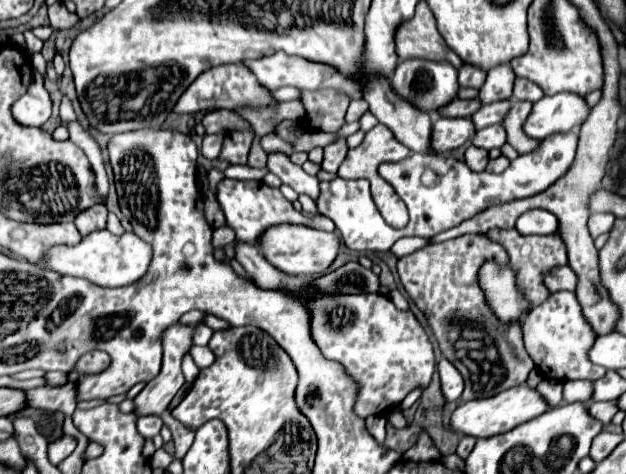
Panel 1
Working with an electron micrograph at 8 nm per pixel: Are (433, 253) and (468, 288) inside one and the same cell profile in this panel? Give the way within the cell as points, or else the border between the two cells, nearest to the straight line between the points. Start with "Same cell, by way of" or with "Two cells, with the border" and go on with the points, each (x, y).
Same cell, by way of (453, 289)

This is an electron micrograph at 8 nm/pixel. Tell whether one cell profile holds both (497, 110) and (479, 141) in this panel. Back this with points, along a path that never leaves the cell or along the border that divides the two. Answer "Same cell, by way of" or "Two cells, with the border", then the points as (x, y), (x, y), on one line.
Two cells, with the border (477, 131), (482, 130), (482, 128), (487, 128), (488, 126), (493, 126), (494, 124), (502, 123)

